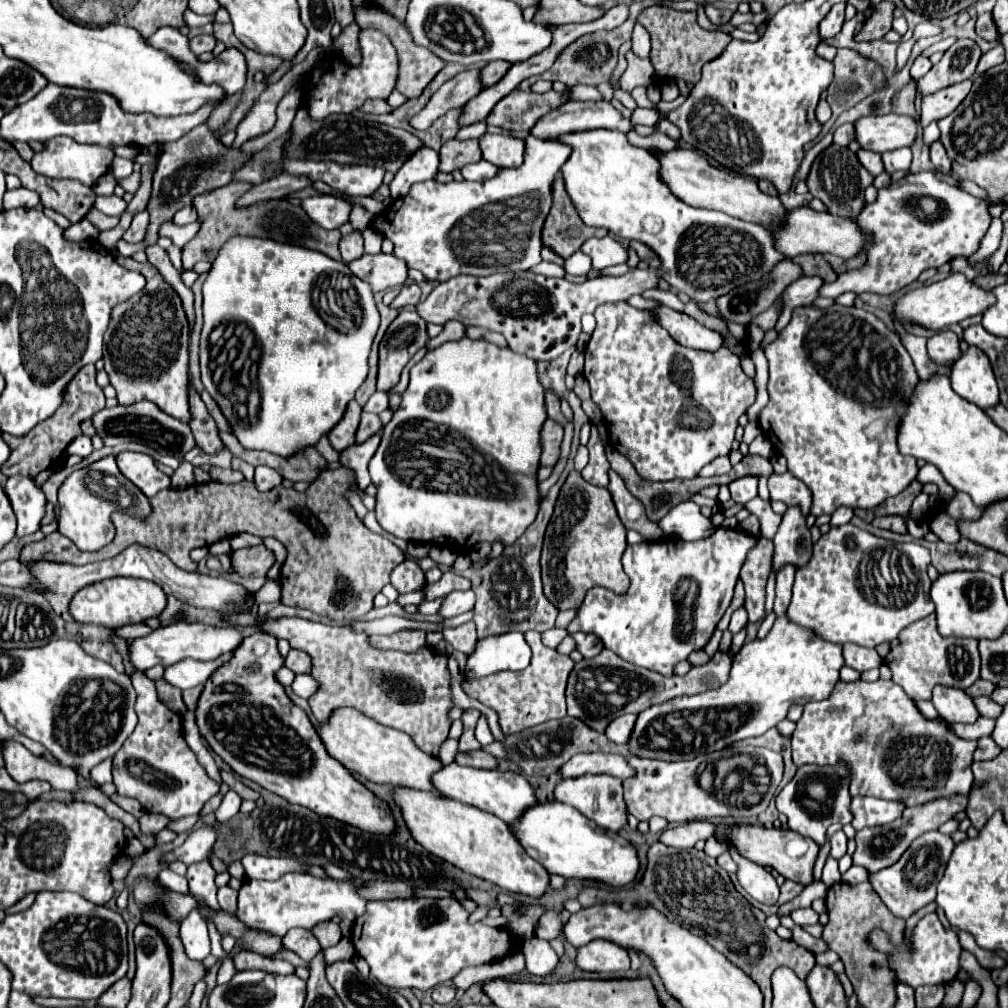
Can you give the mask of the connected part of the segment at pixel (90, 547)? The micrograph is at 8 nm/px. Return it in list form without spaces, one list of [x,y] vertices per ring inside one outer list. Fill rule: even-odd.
[[[103,457],[89,467],[73,471],[59,489],[59,533],[69,537],[81,551],[99,551],[107,547],[115,537],[115,525],[111,515],[115,511],[131,517],[149,517],[153,507],[149,499],[117,469],[115,457]],[[93,489],[93,491],[89,491]]]

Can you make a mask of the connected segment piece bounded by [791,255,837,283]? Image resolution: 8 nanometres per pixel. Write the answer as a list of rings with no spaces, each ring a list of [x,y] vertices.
[[[799,255],[799,257],[793,257],[791,261],[795,261],[803,269],[803,275],[807,275],[807,277],[817,275],[825,283],[831,283],[837,279],[837,273],[829,267],[829,263],[823,261],[821,255]]]

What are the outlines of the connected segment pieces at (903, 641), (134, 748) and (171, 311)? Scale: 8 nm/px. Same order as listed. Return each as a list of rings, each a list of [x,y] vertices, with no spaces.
[[[935,613],[915,621],[899,633],[899,645],[895,645],[887,657],[885,665],[893,673],[893,681],[903,687],[911,699],[931,699],[931,689],[939,685],[967,689],[971,681],[979,679],[979,651],[975,639],[943,637],[935,625]]]
[[[133,673],[131,681],[137,693],[135,713],[139,721],[133,735],[123,743],[123,749],[113,757],[113,783],[117,793],[133,797],[145,811],[161,813],[169,819],[199,815],[203,805],[219,791],[217,781],[207,775],[195,753],[185,743],[181,715],[155,697],[155,683],[143,673]]]
[[[119,253],[115,255],[115,259],[127,269],[137,269],[147,279],[143,291],[113,309],[111,325],[105,333],[103,361],[111,385],[117,389],[117,401],[121,405],[129,405],[147,399],[153,401],[163,413],[189,423],[189,321],[185,317],[183,303],[175,289],[149,261],[137,263],[133,257],[123,257]]]

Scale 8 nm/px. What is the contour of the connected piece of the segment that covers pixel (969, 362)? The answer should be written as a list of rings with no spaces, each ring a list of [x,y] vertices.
[[[969,347],[969,351],[955,361],[955,369],[951,371],[951,385],[955,393],[979,405],[981,409],[999,405],[999,389],[993,369],[987,355],[977,347]]]

